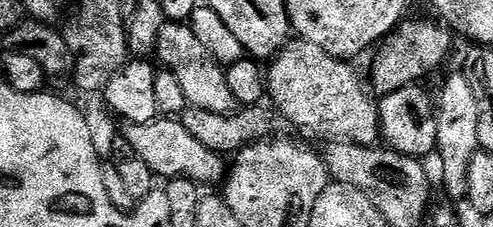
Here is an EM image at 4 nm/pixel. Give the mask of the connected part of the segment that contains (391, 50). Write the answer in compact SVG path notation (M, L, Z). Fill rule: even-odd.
M405 20L379 43L375 51L376 59L372 62L372 82L370 81L371 89L377 95L383 96L390 92L398 92L398 88L406 88L419 83L427 74L432 73L447 60L448 53L452 50L454 34L447 25L439 25L435 26L432 22Z

